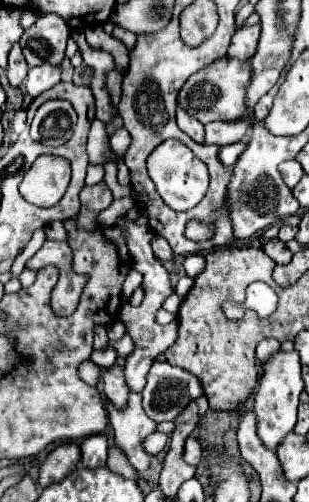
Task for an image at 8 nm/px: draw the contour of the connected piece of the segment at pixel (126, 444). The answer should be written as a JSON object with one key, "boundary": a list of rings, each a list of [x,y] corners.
{"boundary":[[[129,394],[129,408],[125,408],[125,412],[117,412],[113,404],[107,404],[107,410],[115,430],[115,444],[127,452],[129,462],[139,474],[143,474],[153,458],[153,454],[143,448],[143,440],[157,430],[157,424],[145,414],[141,394]]]}

